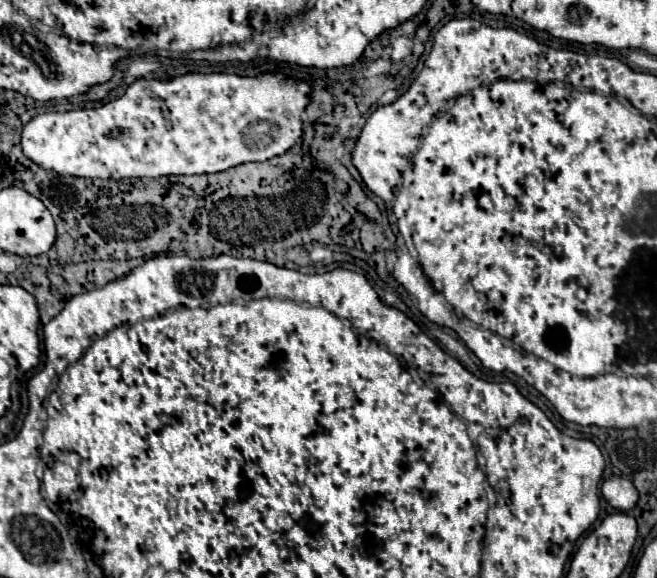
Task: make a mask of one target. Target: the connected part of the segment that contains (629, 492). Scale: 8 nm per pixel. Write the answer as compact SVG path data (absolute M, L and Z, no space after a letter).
M611 476L611 478L607 478L603 482L603 486L601 486L601 492L603 492L605 500L613 508L623 510L623 512L631 510L637 504L637 500L639 500L639 492L633 486L633 482L627 480L627 478L623 478L623 476Z

